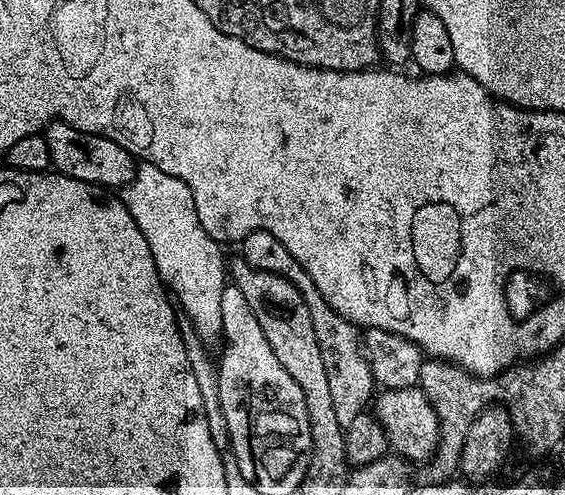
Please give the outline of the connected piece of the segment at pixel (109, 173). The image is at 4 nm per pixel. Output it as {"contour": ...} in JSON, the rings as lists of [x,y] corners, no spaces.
{"contour":[[[63,120],[51,121],[41,134],[45,138],[45,146],[49,146],[51,168],[63,176],[77,178],[86,184],[98,184],[108,190],[122,189],[135,178],[136,157],[109,138],[77,130]]]}

